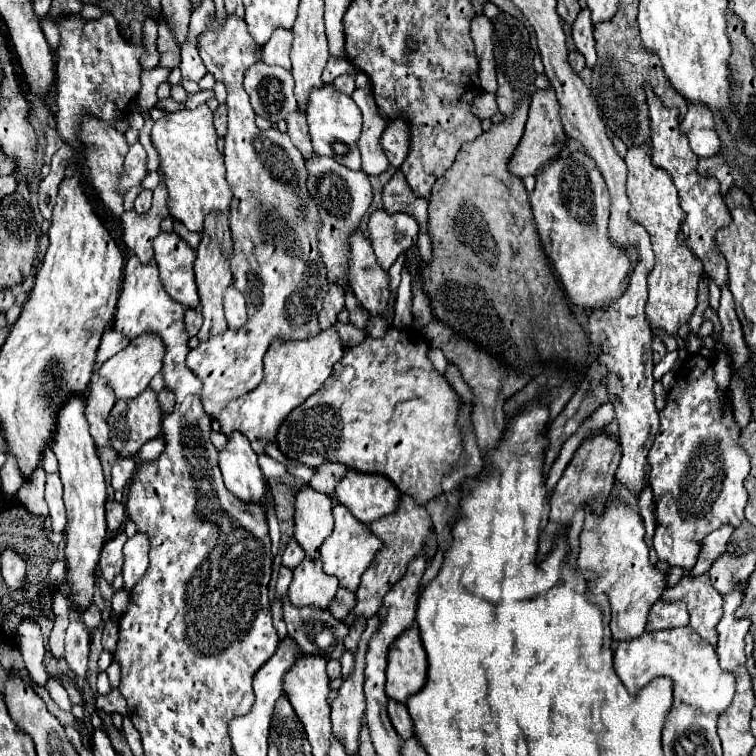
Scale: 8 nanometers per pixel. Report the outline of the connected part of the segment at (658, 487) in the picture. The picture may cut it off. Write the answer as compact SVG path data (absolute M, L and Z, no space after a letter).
M695 353L679 367L667 403L659 411L661 427L649 451L657 517L653 547L657 557L671 567L693 569L705 535L721 525L739 527L745 521L743 481L749 475L749 457L739 445L731 401L721 393L725 391L713 379L713 359Z

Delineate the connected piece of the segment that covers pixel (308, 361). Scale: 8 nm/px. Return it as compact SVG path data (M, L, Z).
M319 329L315 337L307 337L303 341L277 339L267 349L267 355L263 359L265 371L259 387L253 389L253 393L245 393L237 401L231 401L231 405L227 405L227 409L223 409L223 413L219 413L219 417L213 419L221 423L223 433L227 433L229 437L233 431L241 431L245 437L249 437L255 453L265 453L265 443L275 443L277 429L287 417L287 413L291 413L291 409L301 405L309 395L323 387L323 383L331 375L333 365L341 359L341 355L343 345L337 329Z

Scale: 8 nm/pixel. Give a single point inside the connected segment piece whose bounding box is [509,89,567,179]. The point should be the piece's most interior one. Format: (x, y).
(544, 136)

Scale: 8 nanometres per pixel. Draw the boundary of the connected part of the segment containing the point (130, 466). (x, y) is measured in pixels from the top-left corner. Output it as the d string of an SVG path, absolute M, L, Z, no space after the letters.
M119 457L119 459L115 461L113 471L111 471L111 475L113 475L111 485L113 485L115 491L123 491L123 489L129 485L129 481L133 479L135 467L137 467L137 463L135 463L133 457Z

